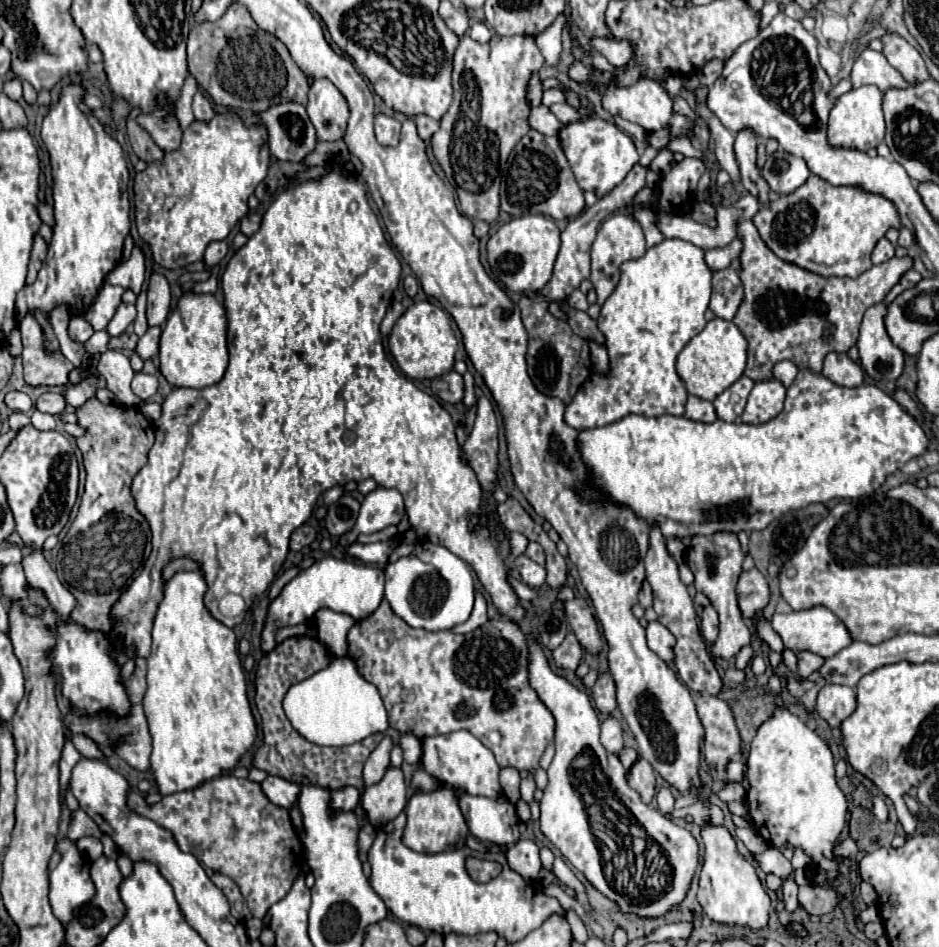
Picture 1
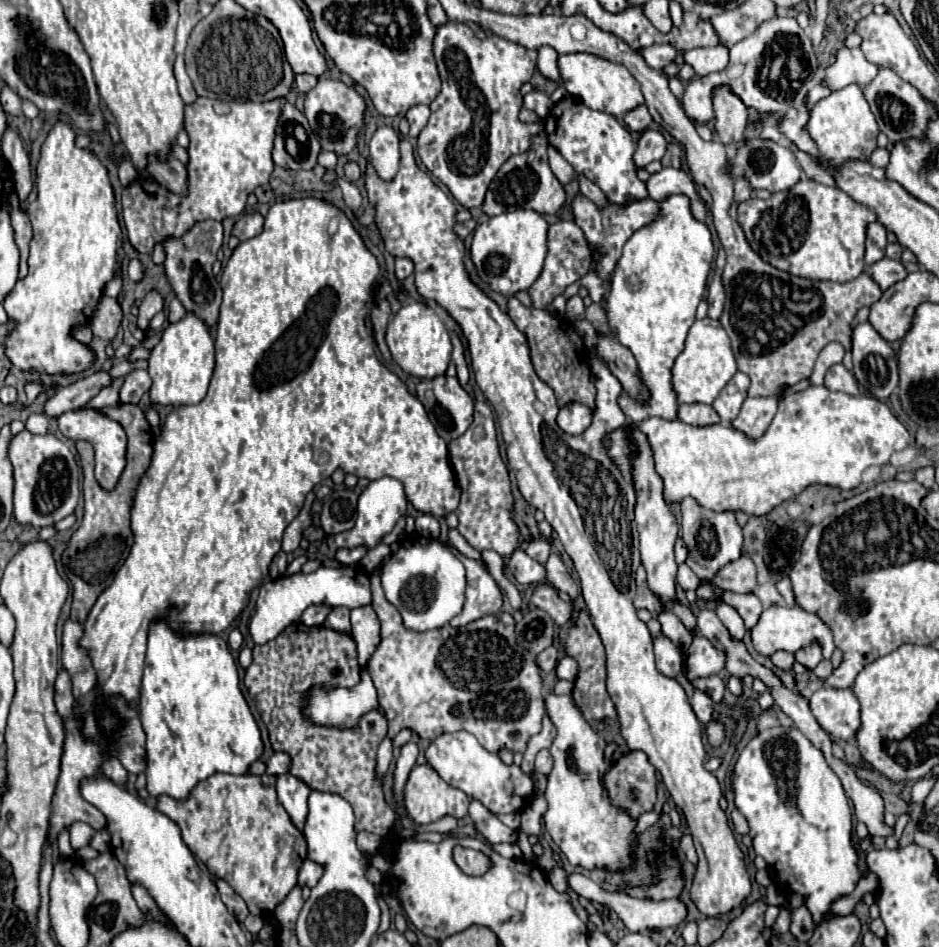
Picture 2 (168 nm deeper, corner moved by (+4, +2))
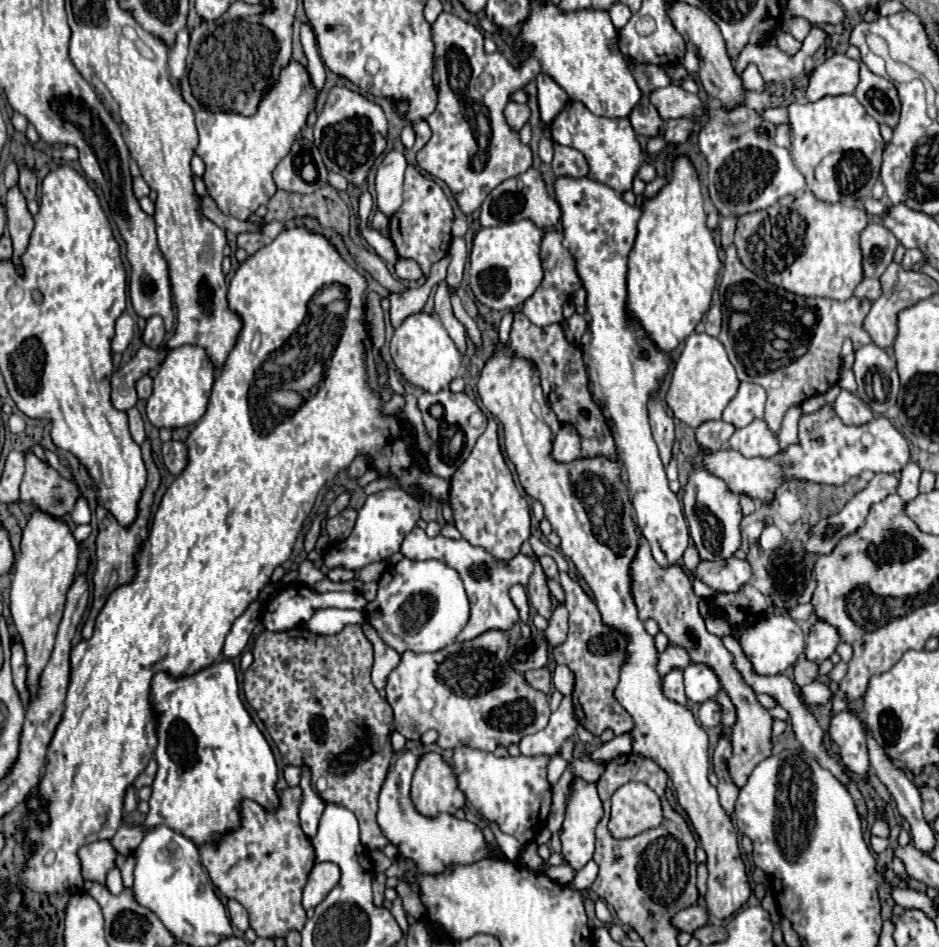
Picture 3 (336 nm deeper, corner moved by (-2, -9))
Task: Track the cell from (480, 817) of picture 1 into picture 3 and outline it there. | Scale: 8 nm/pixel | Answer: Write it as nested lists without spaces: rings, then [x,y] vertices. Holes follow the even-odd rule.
[[[494,822],[490,824],[490,830],[494,832],[494,836],[496,836],[496,842],[498,842],[498,846],[500,846],[500,850],[502,850],[502,854],[506,856],[506,860],[510,860],[510,862],[516,862],[518,860],[518,856],[520,856],[520,852],[522,852],[522,844],[514,838],[514,836],[510,836],[510,834],[504,834]]]

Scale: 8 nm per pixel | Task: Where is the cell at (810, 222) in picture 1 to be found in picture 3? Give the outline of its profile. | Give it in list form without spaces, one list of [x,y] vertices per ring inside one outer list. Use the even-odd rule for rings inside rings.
[[[804,190],[796,196],[790,206],[770,206],[766,210],[750,212],[738,218],[738,228],[734,244],[738,256],[746,268],[766,278],[768,282],[786,288],[800,296],[822,296],[834,300],[852,298],[856,286],[864,280],[862,272],[862,252],[860,252],[860,232],[868,226],[868,214],[856,206],[846,204],[824,204],[812,196],[810,190]]]

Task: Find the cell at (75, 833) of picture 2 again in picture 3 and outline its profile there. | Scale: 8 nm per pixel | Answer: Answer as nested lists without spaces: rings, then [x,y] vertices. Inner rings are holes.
[[[98,840],[98,842],[82,846],[78,850],[78,858],[82,866],[82,878],[104,884],[106,872],[114,868],[116,852],[108,840]]]

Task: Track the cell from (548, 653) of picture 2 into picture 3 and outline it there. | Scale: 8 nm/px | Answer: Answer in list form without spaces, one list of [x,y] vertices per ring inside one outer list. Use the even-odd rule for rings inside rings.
[[[548,666],[536,668],[536,670],[532,670],[532,672],[526,672],[524,678],[526,678],[528,684],[532,684],[534,688],[542,690],[544,694],[550,694],[550,688],[552,688],[552,672],[548,670]]]

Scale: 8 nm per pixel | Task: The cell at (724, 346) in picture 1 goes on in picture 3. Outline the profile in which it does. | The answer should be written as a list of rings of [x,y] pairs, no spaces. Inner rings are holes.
[[[690,334],[686,340],[686,346],[676,362],[676,368],[672,372],[670,390],[666,394],[666,402],[672,408],[674,416],[688,426],[696,428],[706,420],[720,420],[726,404],[736,396],[738,392],[738,376],[728,360],[726,348],[720,344],[718,338],[708,334]]]

